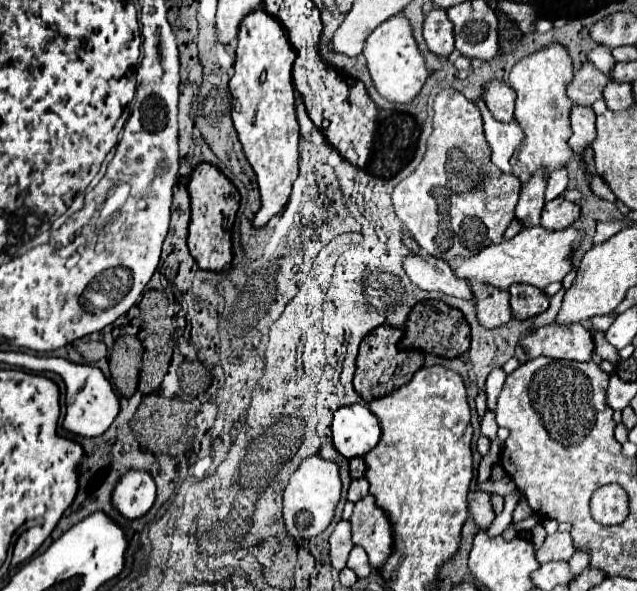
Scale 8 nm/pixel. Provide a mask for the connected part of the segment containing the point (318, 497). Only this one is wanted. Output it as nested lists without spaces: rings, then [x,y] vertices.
[[[320,455],[304,459],[298,471],[290,477],[288,487],[284,489],[284,521],[286,521],[288,533],[296,541],[312,539],[320,535],[334,519],[340,493],[342,493],[342,481],[340,481],[338,465],[334,461],[322,459]]]

